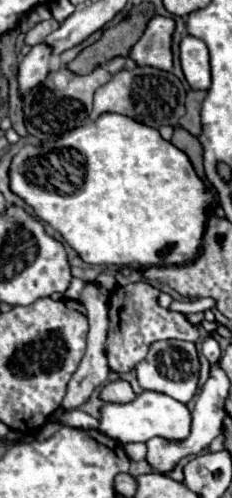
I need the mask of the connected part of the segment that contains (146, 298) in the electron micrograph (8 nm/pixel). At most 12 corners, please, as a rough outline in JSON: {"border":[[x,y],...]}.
{"border":[[141,281],[109,301],[107,359],[131,371],[161,339],[197,341],[183,313]]}

